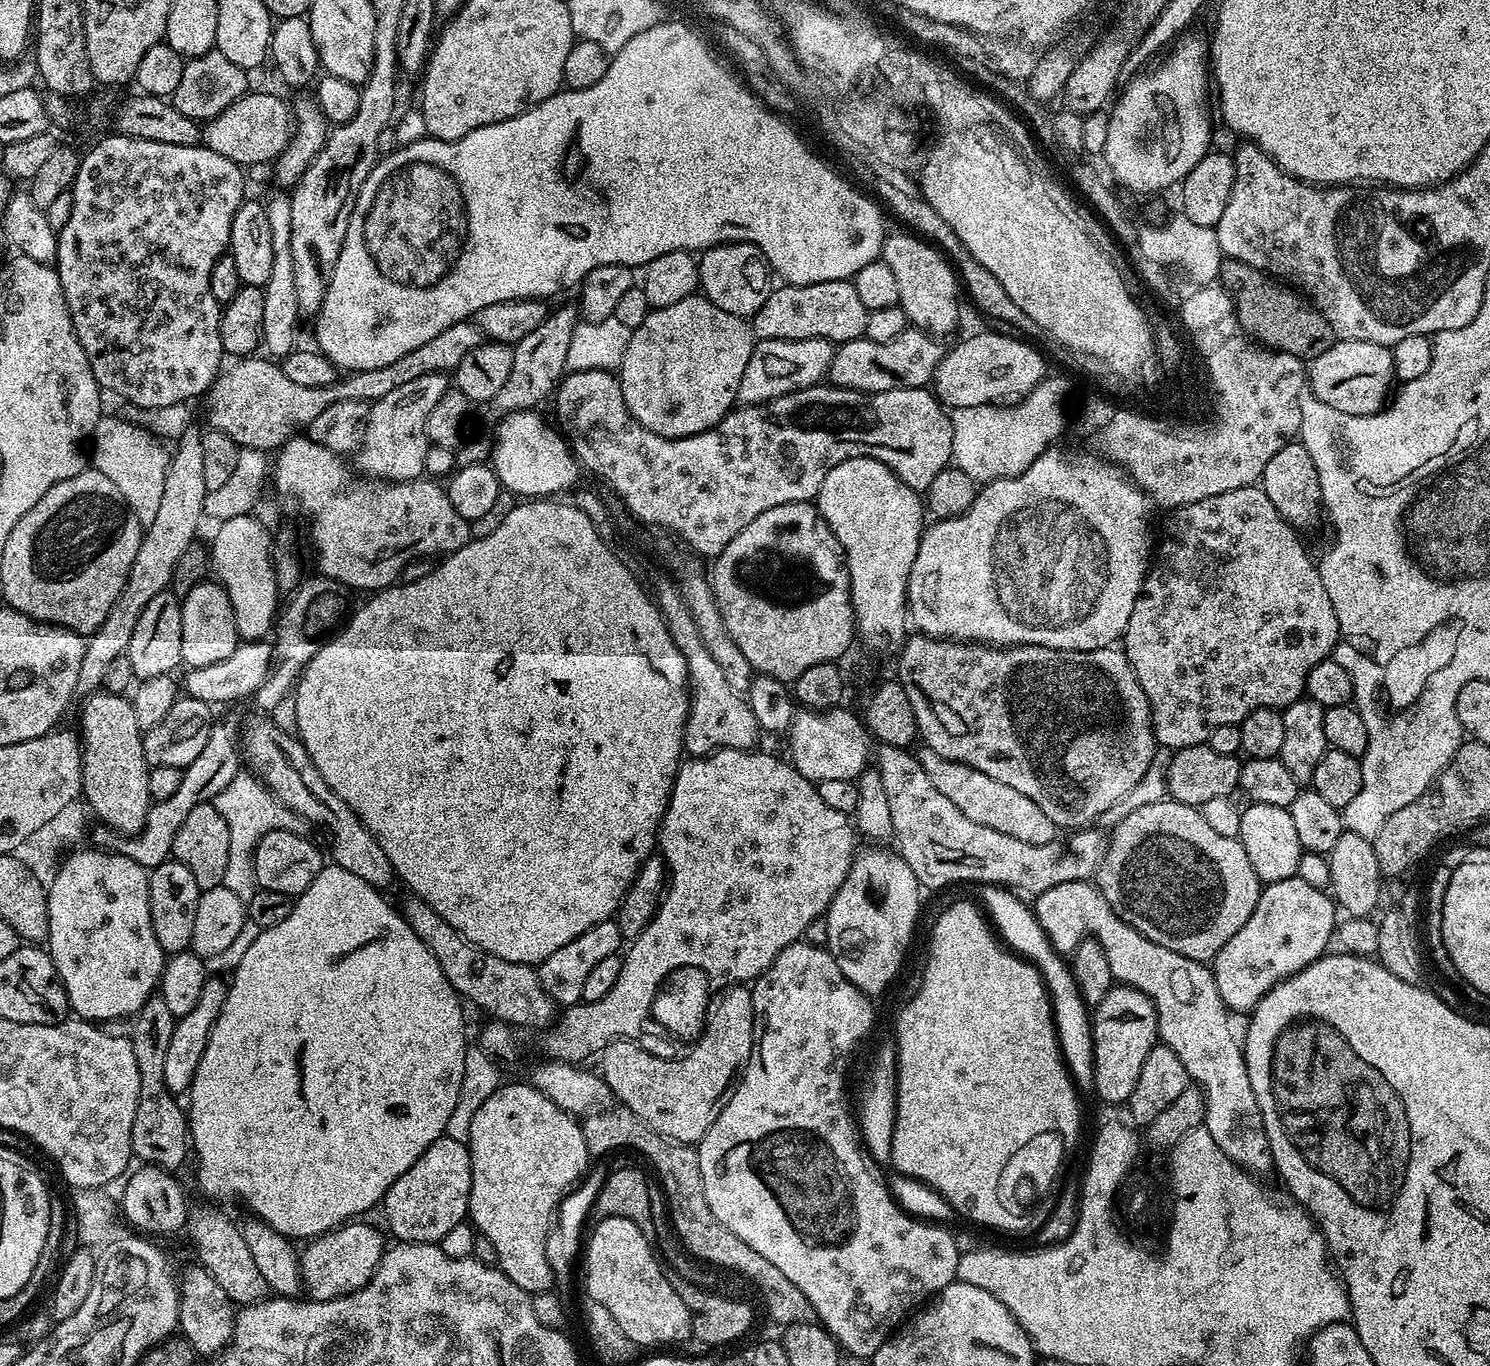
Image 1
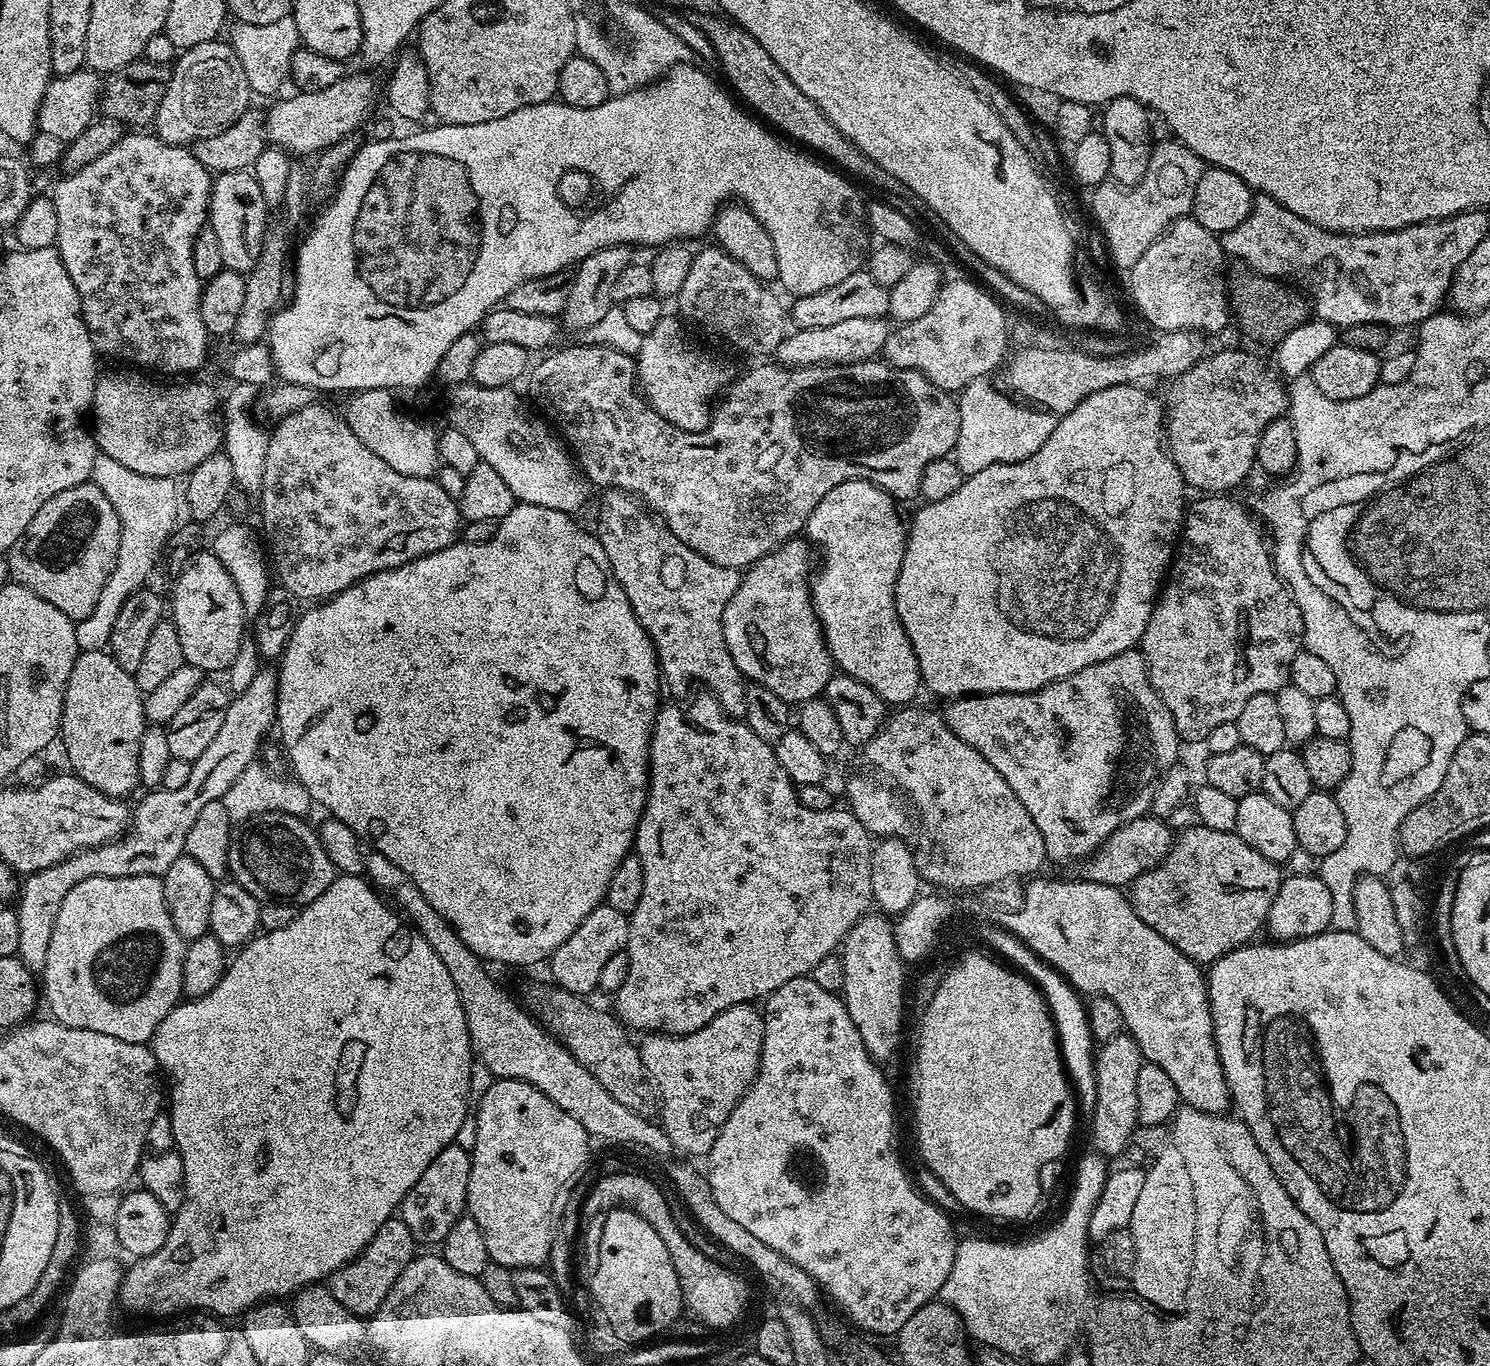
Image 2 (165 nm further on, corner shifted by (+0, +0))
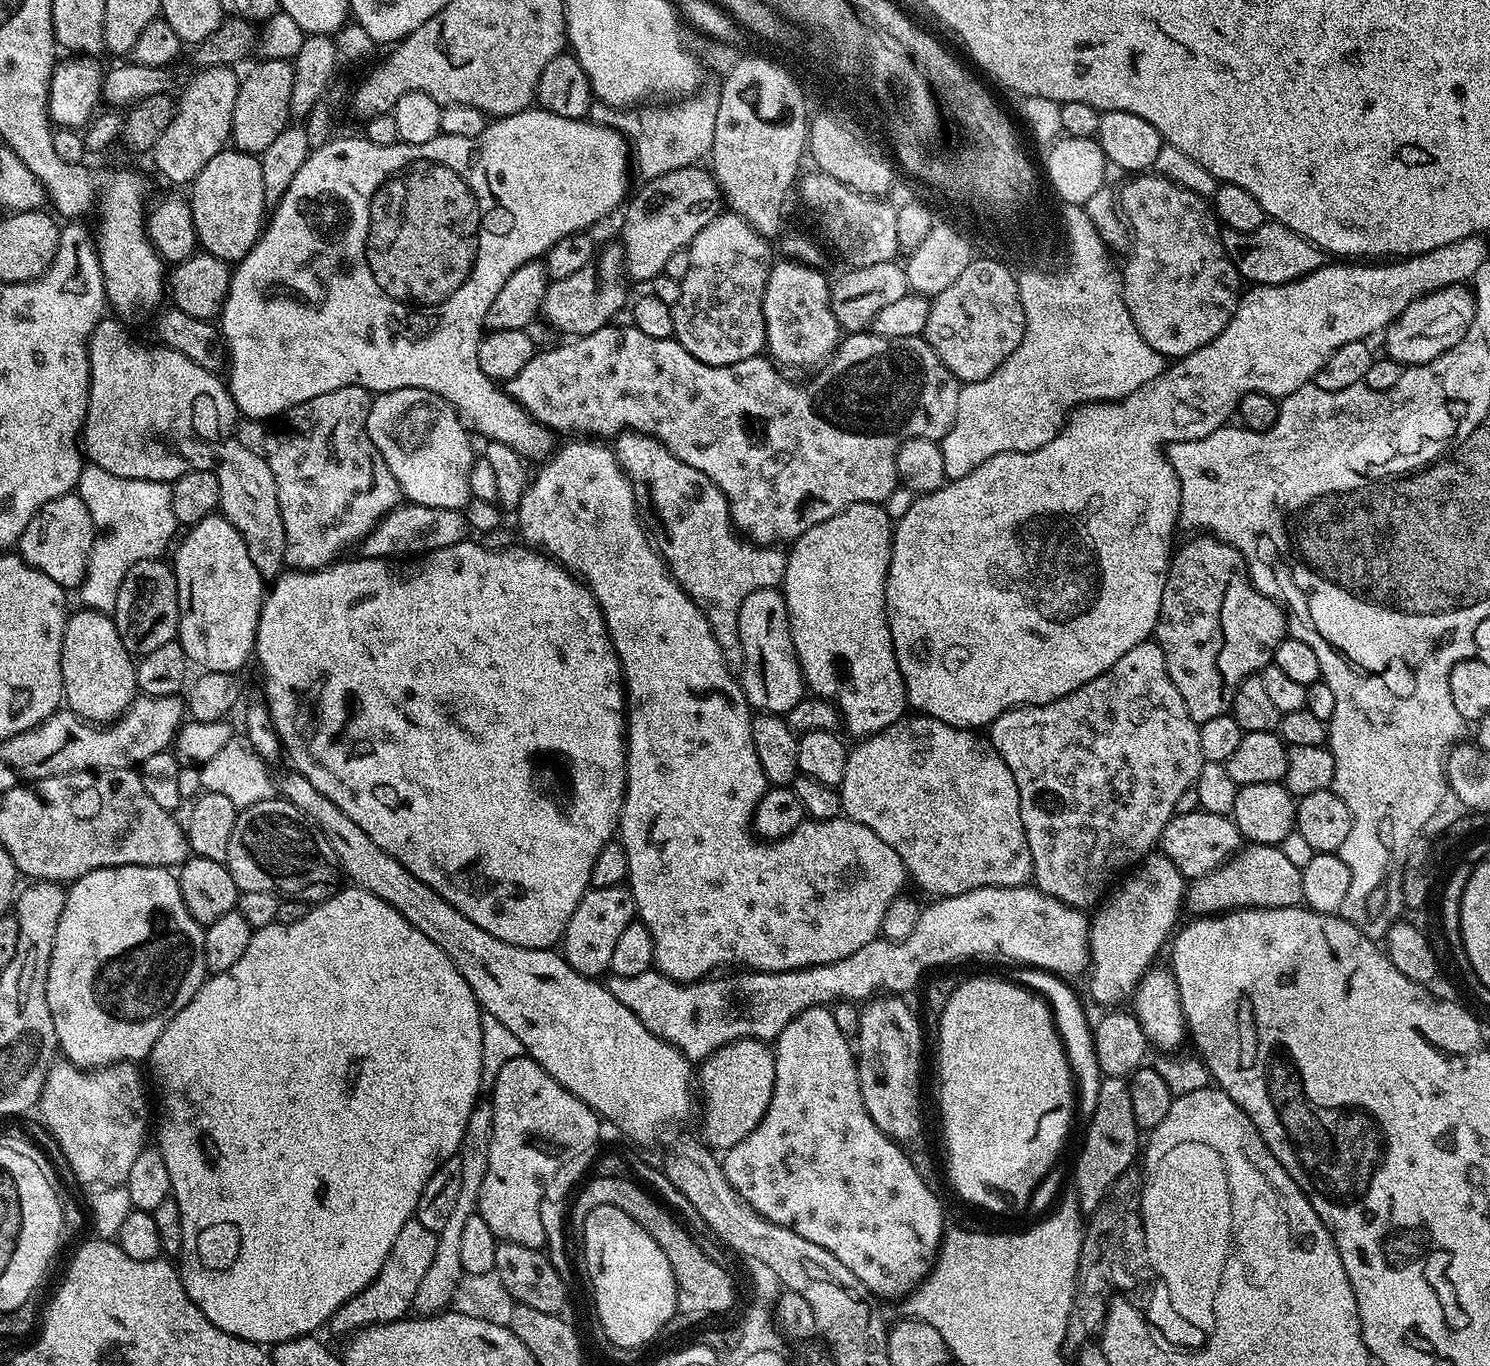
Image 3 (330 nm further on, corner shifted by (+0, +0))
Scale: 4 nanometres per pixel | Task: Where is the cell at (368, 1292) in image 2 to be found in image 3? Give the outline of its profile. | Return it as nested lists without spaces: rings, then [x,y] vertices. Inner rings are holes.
[[[415,1218],[408,1220],[406,1226],[394,1238],[394,1246],[382,1266],[382,1270],[354,1298],[350,1298],[340,1307],[330,1321],[338,1335],[347,1337],[361,1328],[369,1328],[372,1324],[389,1324],[395,1320],[405,1319],[413,1311],[414,1296],[421,1285],[422,1278],[434,1261],[437,1233],[426,1230],[422,1222]]]

